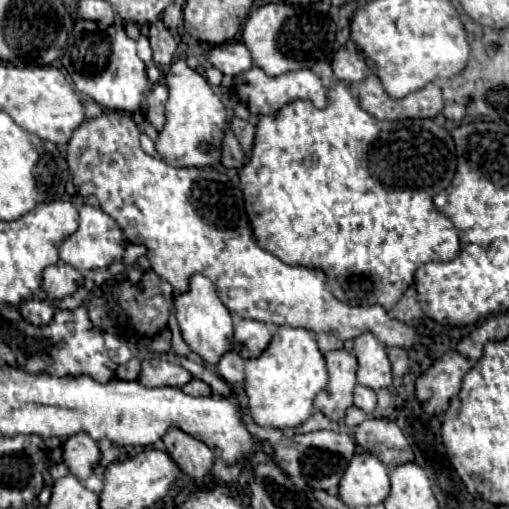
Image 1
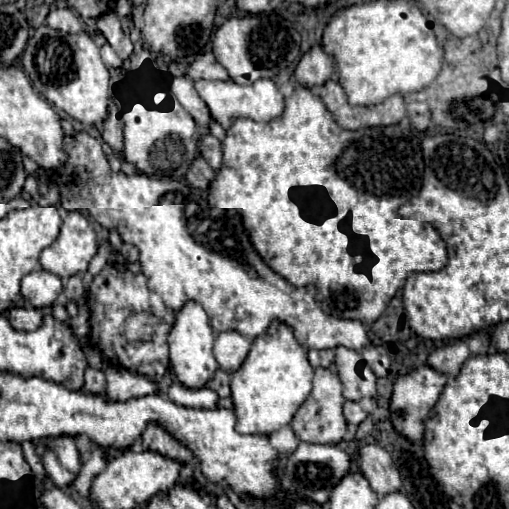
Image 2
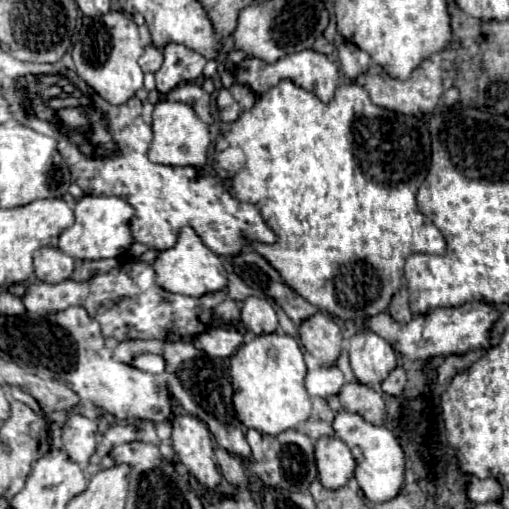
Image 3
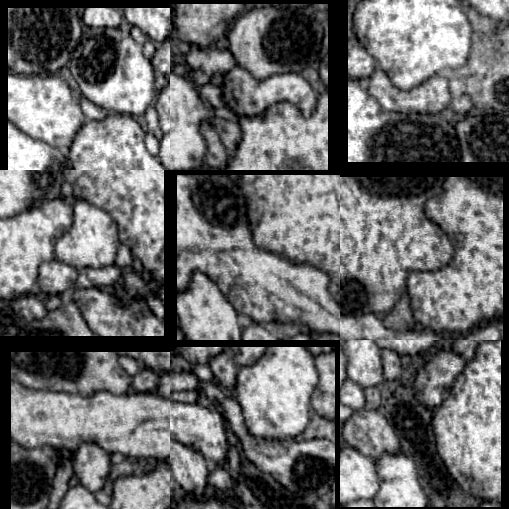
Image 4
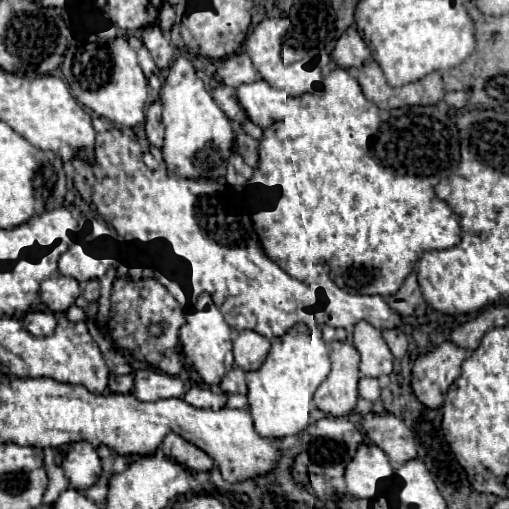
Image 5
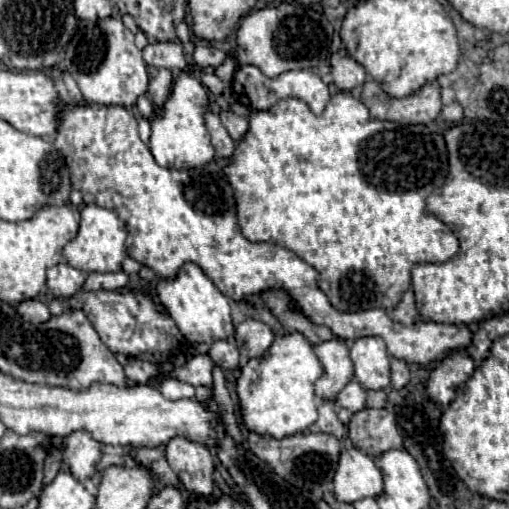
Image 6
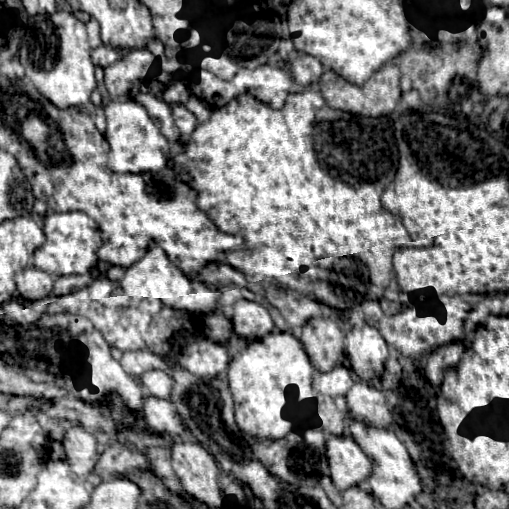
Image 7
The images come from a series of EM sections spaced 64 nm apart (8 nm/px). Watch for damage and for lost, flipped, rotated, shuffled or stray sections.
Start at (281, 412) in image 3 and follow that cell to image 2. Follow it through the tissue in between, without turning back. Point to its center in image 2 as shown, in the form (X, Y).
(277, 376)

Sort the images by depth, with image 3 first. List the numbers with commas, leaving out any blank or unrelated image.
3, 7, 6, 4, 1, 5, 2

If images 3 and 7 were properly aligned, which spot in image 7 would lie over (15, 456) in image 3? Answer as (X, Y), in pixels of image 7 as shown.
(14, 466)

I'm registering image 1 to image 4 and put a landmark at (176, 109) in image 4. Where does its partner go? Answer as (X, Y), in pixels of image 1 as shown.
(187, 105)

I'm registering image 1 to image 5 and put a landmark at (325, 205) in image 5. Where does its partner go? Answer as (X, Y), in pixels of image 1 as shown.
(325, 216)

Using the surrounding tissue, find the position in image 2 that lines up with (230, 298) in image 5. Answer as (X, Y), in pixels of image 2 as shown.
(213, 297)

